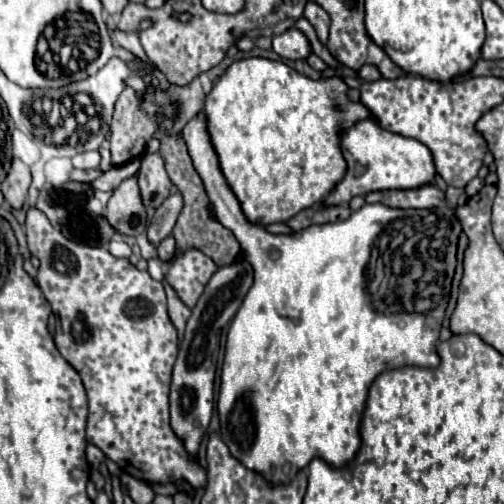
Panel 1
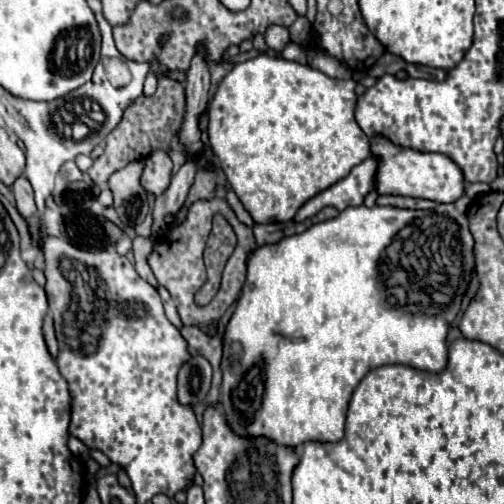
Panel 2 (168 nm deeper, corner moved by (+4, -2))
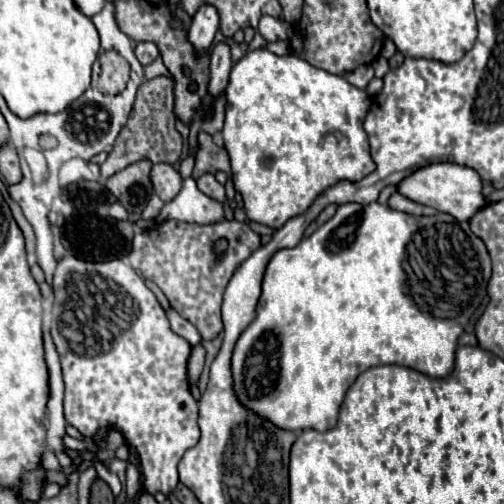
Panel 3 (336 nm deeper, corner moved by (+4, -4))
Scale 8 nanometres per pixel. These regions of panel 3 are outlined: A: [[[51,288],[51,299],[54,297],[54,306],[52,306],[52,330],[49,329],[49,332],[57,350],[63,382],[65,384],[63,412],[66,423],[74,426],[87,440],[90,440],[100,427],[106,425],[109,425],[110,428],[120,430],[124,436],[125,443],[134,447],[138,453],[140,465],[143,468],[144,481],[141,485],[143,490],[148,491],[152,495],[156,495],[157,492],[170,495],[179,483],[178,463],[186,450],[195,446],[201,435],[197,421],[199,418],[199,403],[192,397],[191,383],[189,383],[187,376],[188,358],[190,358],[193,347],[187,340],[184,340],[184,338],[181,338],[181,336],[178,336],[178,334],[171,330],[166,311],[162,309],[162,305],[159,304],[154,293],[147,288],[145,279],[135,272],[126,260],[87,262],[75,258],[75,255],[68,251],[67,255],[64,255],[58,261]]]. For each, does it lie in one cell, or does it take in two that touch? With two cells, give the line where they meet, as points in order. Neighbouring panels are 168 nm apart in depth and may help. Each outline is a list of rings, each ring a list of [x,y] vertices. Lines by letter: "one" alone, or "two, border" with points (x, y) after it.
A: one

